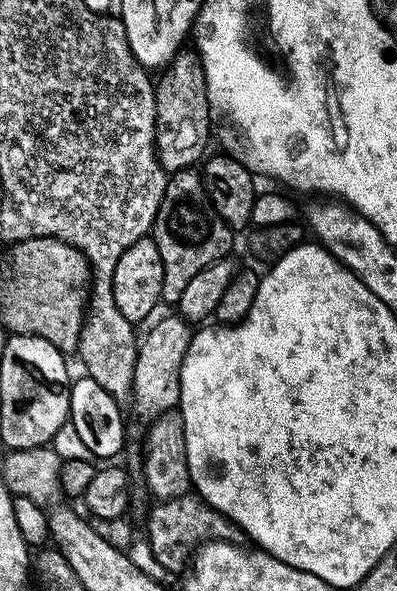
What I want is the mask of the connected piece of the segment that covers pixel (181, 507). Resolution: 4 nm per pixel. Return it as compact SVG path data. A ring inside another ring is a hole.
M195 491L178 495L178 499L156 501L153 506L148 513L148 545L152 548L150 557L168 573L183 574L186 562L193 556L194 550L209 541L240 543L245 540L243 531L226 514L210 507Z

